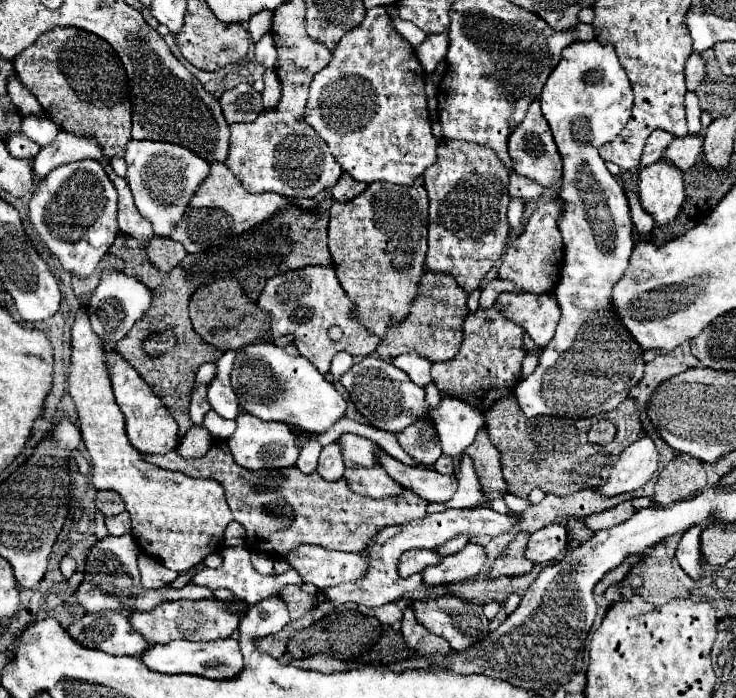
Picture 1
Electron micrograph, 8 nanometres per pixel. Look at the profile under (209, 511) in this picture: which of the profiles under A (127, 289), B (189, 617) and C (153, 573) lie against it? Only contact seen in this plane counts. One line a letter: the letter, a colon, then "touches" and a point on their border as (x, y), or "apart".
A: touches (92, 329)
B: apart
C: touches (160, 561)

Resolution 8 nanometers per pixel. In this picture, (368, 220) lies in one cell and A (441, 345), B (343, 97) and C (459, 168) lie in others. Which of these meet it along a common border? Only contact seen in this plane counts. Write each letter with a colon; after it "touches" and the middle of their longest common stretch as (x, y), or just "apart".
A: touches (410, 305)
B: touches (395, 183)
C: touches (427, 220)

